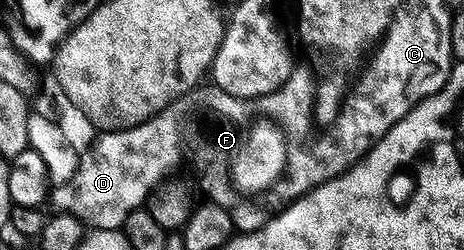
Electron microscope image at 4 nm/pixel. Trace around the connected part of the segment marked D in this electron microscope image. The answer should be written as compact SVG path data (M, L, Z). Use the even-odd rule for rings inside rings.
M158 115L132 129L102 132L98 136L101 138L80 154L73 178L52 190L51 205L53 201L57 208L54 210L78 217L82 225L93 229L121 229L127 215L133 209L142 208L150 194L162 184L161 172L175 164L176 123L163 118Z

